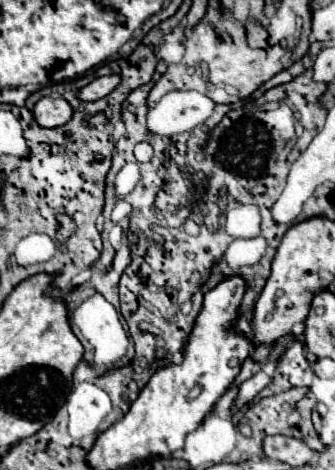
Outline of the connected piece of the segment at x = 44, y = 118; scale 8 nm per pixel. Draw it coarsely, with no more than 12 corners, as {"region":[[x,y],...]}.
{"region":[[43,97],[33,107],[37,125],[65,125],[73,109],[65,99]]}

